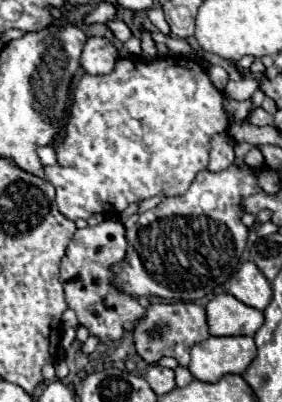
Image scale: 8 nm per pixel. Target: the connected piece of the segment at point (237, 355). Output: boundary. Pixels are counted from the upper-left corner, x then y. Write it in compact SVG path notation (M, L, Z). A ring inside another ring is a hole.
M209 337L191 349L189 371L199 381L217 383L227 373L243 375L253 357L253 337Z

